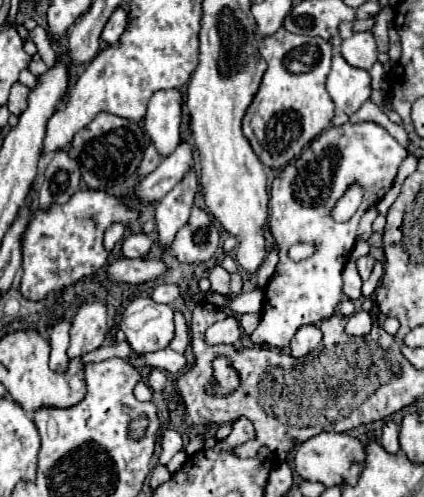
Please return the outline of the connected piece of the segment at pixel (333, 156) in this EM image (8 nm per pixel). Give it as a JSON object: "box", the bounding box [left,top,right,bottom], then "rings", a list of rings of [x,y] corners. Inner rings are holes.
{"box":[250,122,406,348],"rings":[[[346,122],[342,126],[330,126],[316,136],[312,144],[302,150],[300,158],[274,178],[270,188],[268,226],[272,242],[278,248],[278,266],[264,288],[260,324],[250,336],[254,344],[286,348],[300,326],[320,324],[320,320],[336,312],[342,302],[342,270],[354,248],[360,218],[392,188],[404,156],[406,150],[376,122]],[[352,184],[362,188],[364,198],[358,212],[348,222],[340,224],[332,220],[330,210]],[[298,242],[314,244],[316,252],[306,260],[292,262],[286,252]]]}

